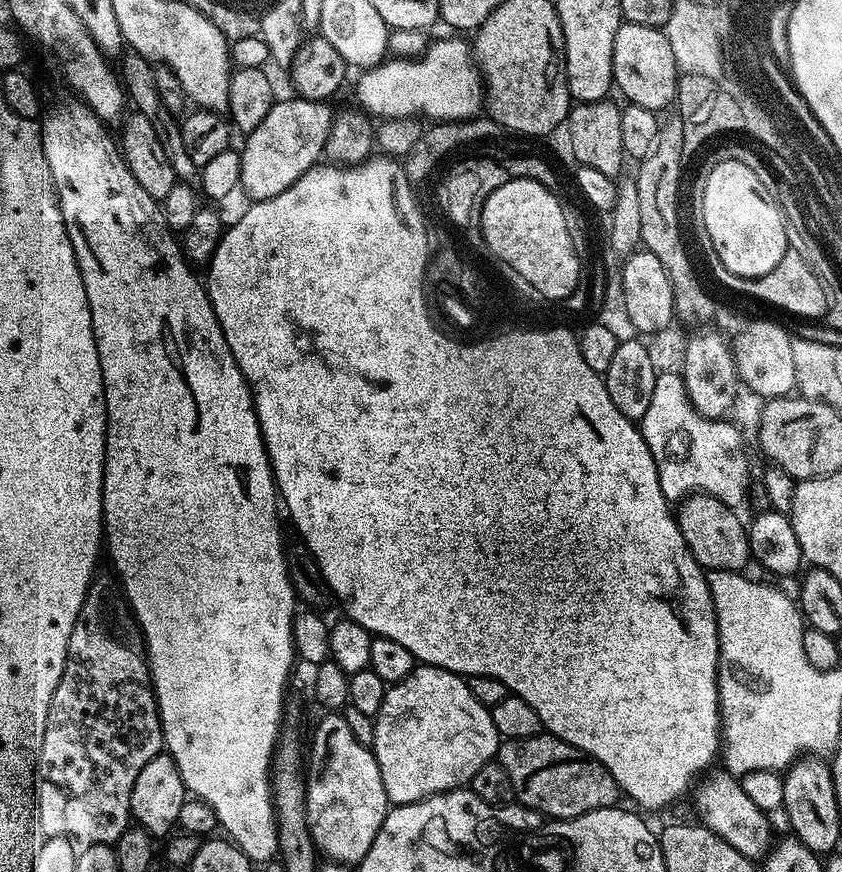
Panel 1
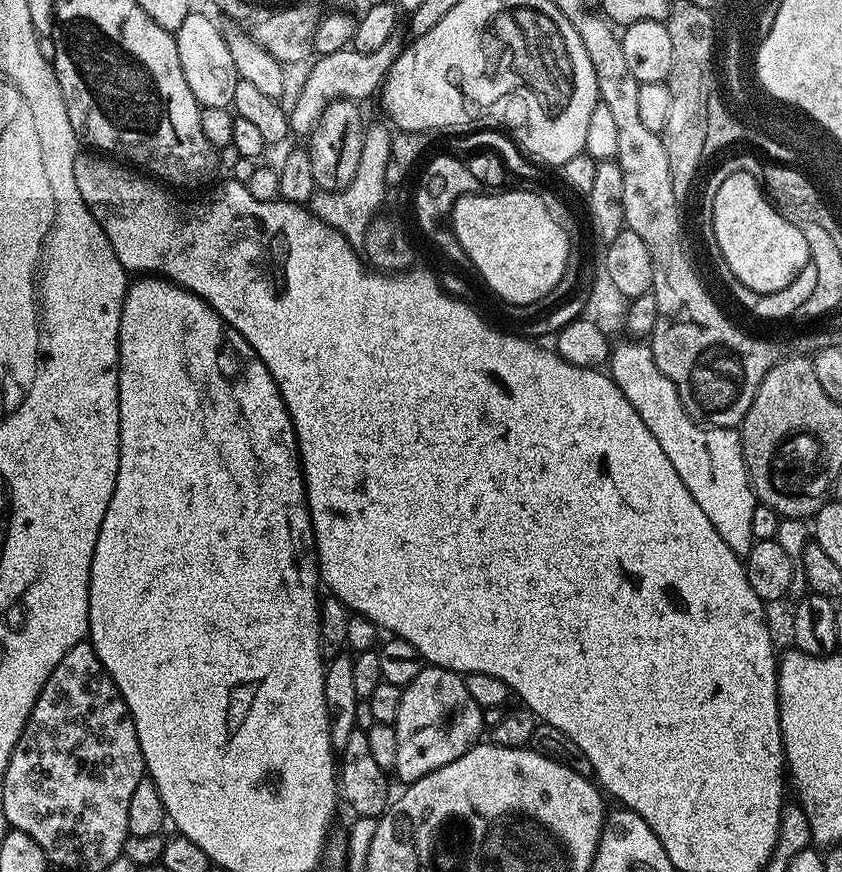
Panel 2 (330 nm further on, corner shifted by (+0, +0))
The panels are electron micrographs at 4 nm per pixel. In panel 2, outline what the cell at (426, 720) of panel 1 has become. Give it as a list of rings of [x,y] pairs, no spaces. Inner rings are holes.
[[[425,666],[414,678],[414,682],[403,685],[402,702],[398,706],[398,718],[395,728],[397,732],[397,762],[394,775],[407,786],[420,780],[426,774],[454,762],[462,754],[466,754],[481,739],[480,732],[484,728],[484,713],[474,702],[474,698],[464,685],[465,677],[449,668]]]

